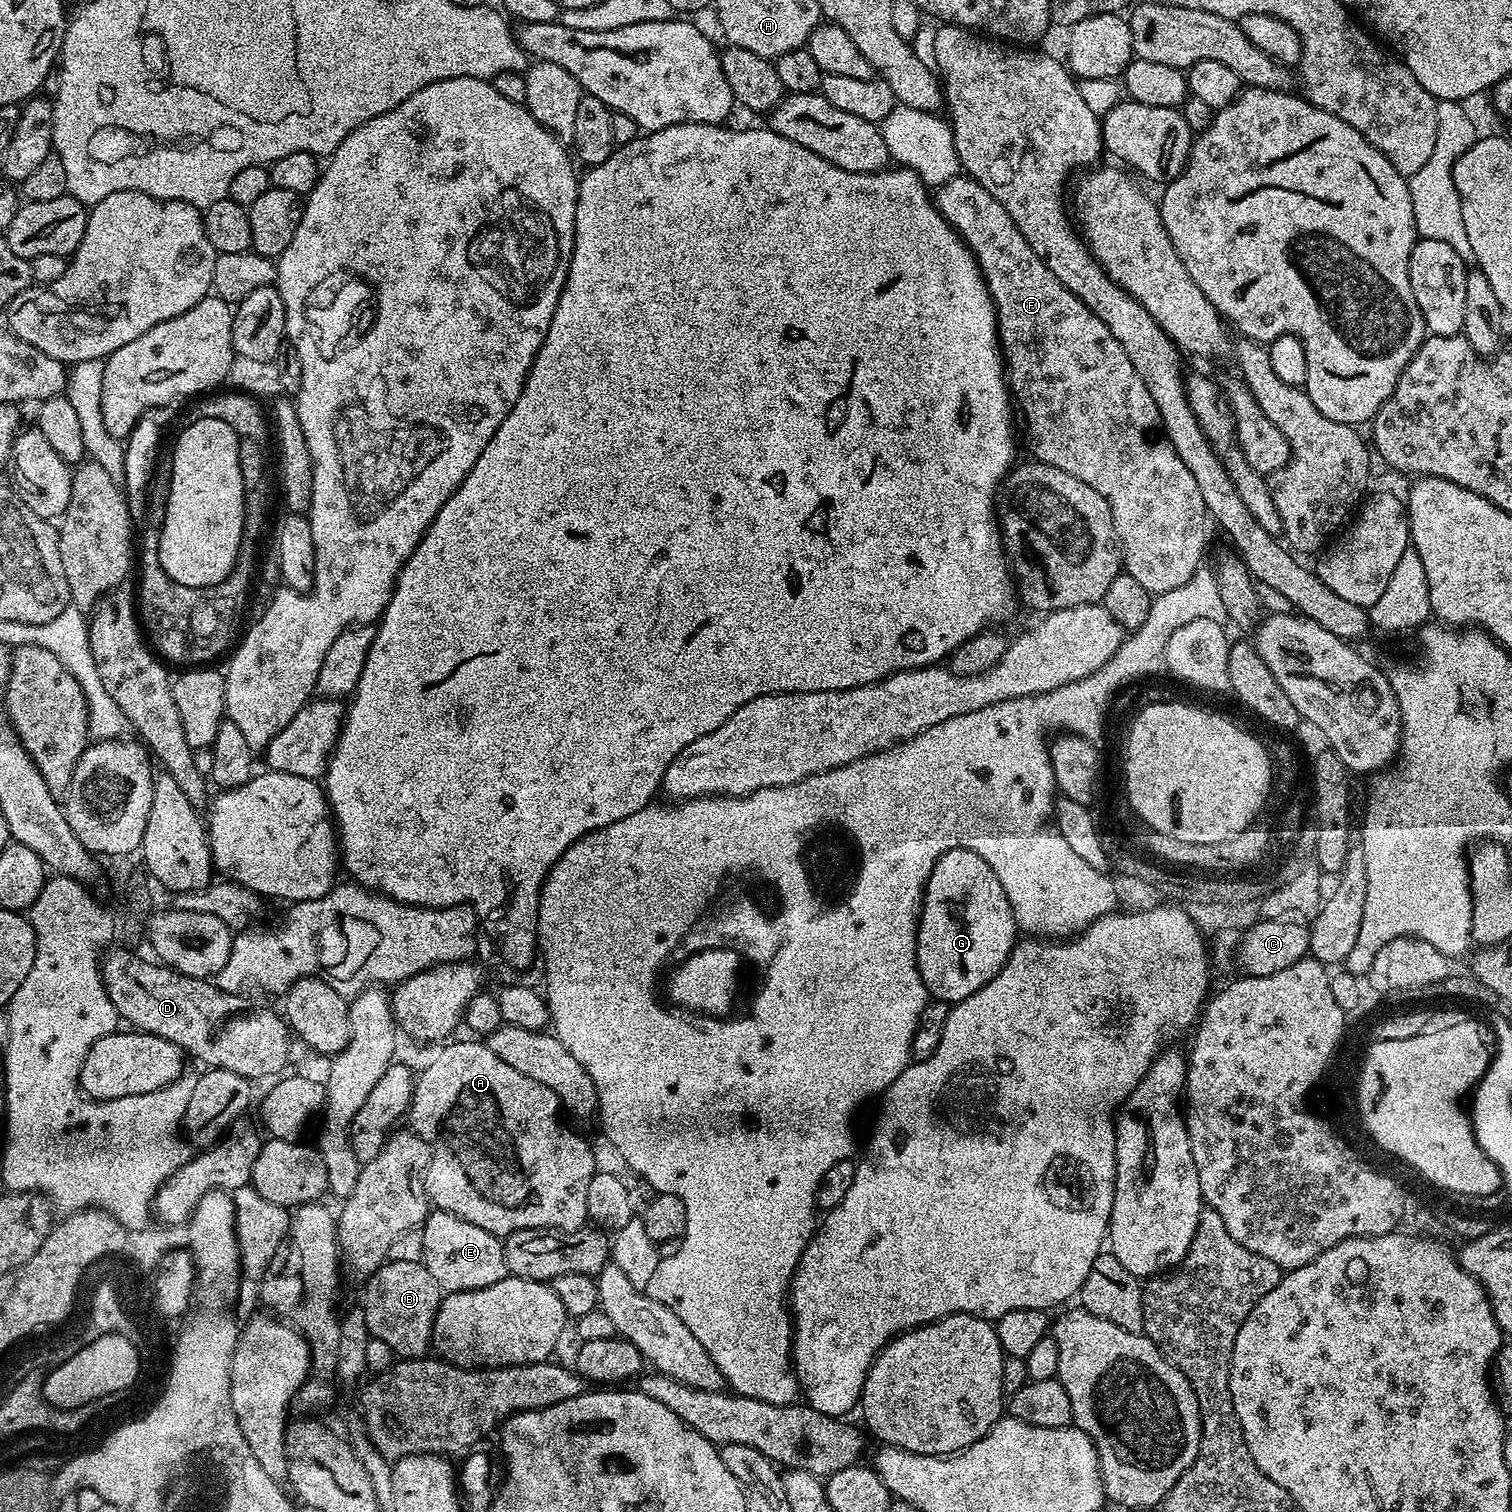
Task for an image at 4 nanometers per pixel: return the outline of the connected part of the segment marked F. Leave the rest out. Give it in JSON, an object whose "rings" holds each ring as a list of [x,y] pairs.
{"rings":[[[958,174],[950,182],[935,189],[934,203],[936,209],[944,215],[945,222],[964,239],[964,245],[974,254],[980,267],[980,277],[984,279],[984,285],[988,288],[988,294],[992,299],[992,307],[995,309],[996,335],[1006,369],[1008,391],[1014,401],[1014,408],[1019,419],[1020,416],[1024,419],[1024,428],[1028,431],[1028,444],[1032,447],[1033,454],[1036,455],[1033,457],[1041,464],[1049,464],[1058,470],[1066,470],[1066,474],[1074,474],[1074,478],[1086,482],[1086,486],[1094,486],[1094,490],[1098,490],[1098,494],[1102,494],[1102,498],[1106,498],[1106,502],[1110,506],[1110,514],[1114,518],[1116,536],[1120,539],[1122,568],[1123,571],[1130,574],[1130,578],[1136,579],[1141,586],[1146,586],[1146,590],[1153,594],[1169,592],[1182,586],[1202,566],[1203,560],[1200,559],[1204,556],[1204,539],[1208,536],[1207,530],[1204,529],[1206,513],[1202,493],[1198,491],[1198,485],[1194,483],[1190,470],[1186,470],[1182,458],[1178,458],[1174,446],[1164,435],[1158,406],[1154,406],[1154,398],[1150,398],[1150,390],[1146,390],[1146,382],[1142,382],[1142,378],[1138,378],[1138,370],[1134,370],[1134,362],[1130,362],[1130,358],[1126,358],[1126,350],[1122,350],[1122,342],[1118,342],[1118,338],[1114,338],[1114,334],[1110,334],[1110,330],[1106,330],[1106,322],[1102,322],[1079,298],[1070,294],[1070,290],[1066,290],[1062,286],[1062,282],[1058,282],[1058,278],[1054,278],[1054,274],[1050,274],[1050,266],[1046,266],[1046,262],[1042,262],[1042,258],[1038,258],[1038,254],[1034,254],[1034,250],[1030,250],[1030,242],[1026,242],[1026,238],[1022,238],[1022,234],[1018,230],[1018,226],[1014,226],[1010,214],[1006,214],[1006,210],[992,197],[990,190],[986,190],[978,181],[973,180],[967,174]]]}

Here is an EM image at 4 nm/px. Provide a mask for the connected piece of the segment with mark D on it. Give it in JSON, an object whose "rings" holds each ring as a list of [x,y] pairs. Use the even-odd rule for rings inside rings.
{"rings":[[[119,947],[103,955],[101,972],[114,1010],[125,1025],[174,1042],[191,1059],[193,1056],[201,1060],[208,1068],[234,1070],[234,1074],[242,1074],[253,1082],[259,1082],[263,1076],[279,1077],[287,1069],[284,1067],[293,1037],[287,1020],[277,1009],[275,1012],[272,1008],[259,1008],[244,1000],[243,995],[227,992],[209,979],[182,975],[167,965],[144,960],[135,951]]]}

